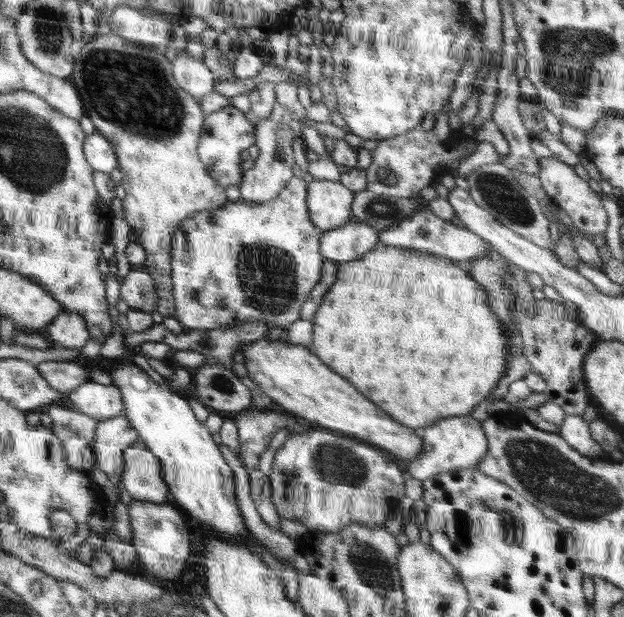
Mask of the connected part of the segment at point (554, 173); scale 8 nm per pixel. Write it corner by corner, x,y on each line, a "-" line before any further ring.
555,156
544,157
540,160
538,176
552,203
565,211
575,228
585,231
585,234
590,237
605,233
608,226
608,215
603,208
601,196
589,186
588,181
583,180
573,170
573,166
564,163

